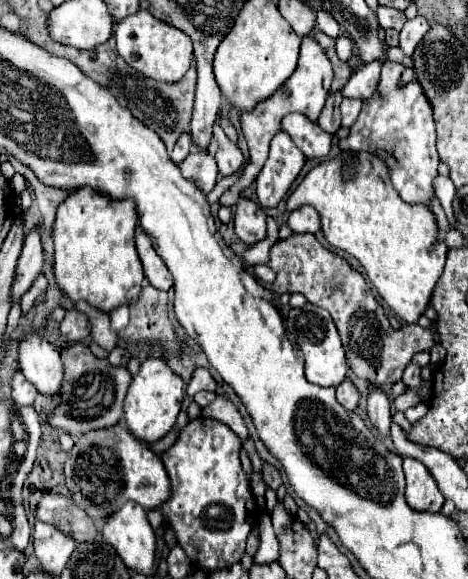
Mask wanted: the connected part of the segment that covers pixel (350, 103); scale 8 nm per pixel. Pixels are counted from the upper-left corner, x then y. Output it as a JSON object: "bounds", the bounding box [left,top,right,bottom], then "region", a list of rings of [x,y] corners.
{"bounds":[340,98,362,127],"region":[[[345,98],[342,101],[340,106],[342,127],[352,127],[354,125],[354,121],[358,119],[360,107],[362,107],[362,101],[358,101],[358,99]]]}

